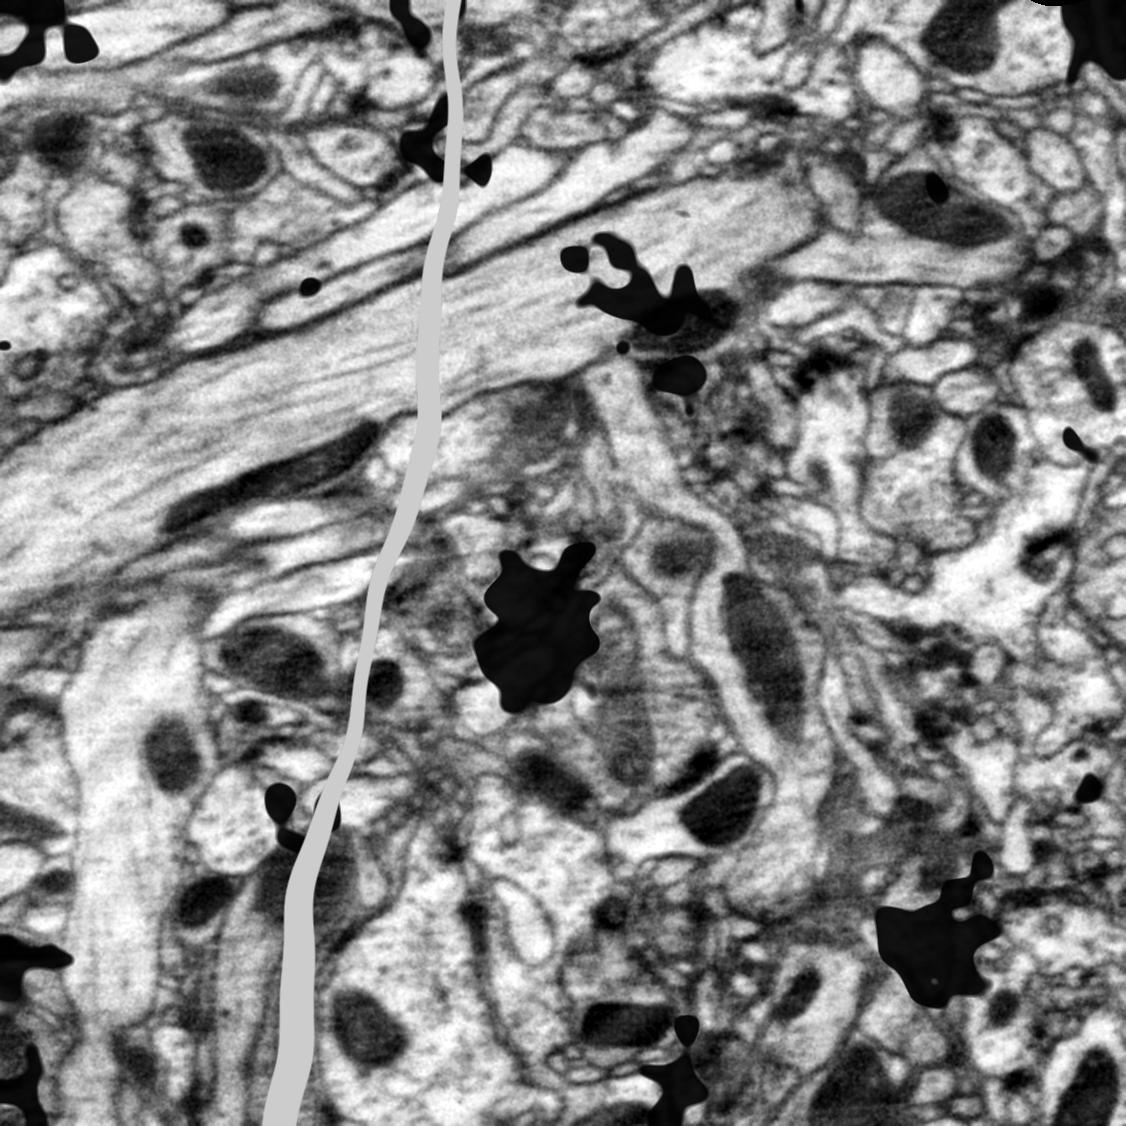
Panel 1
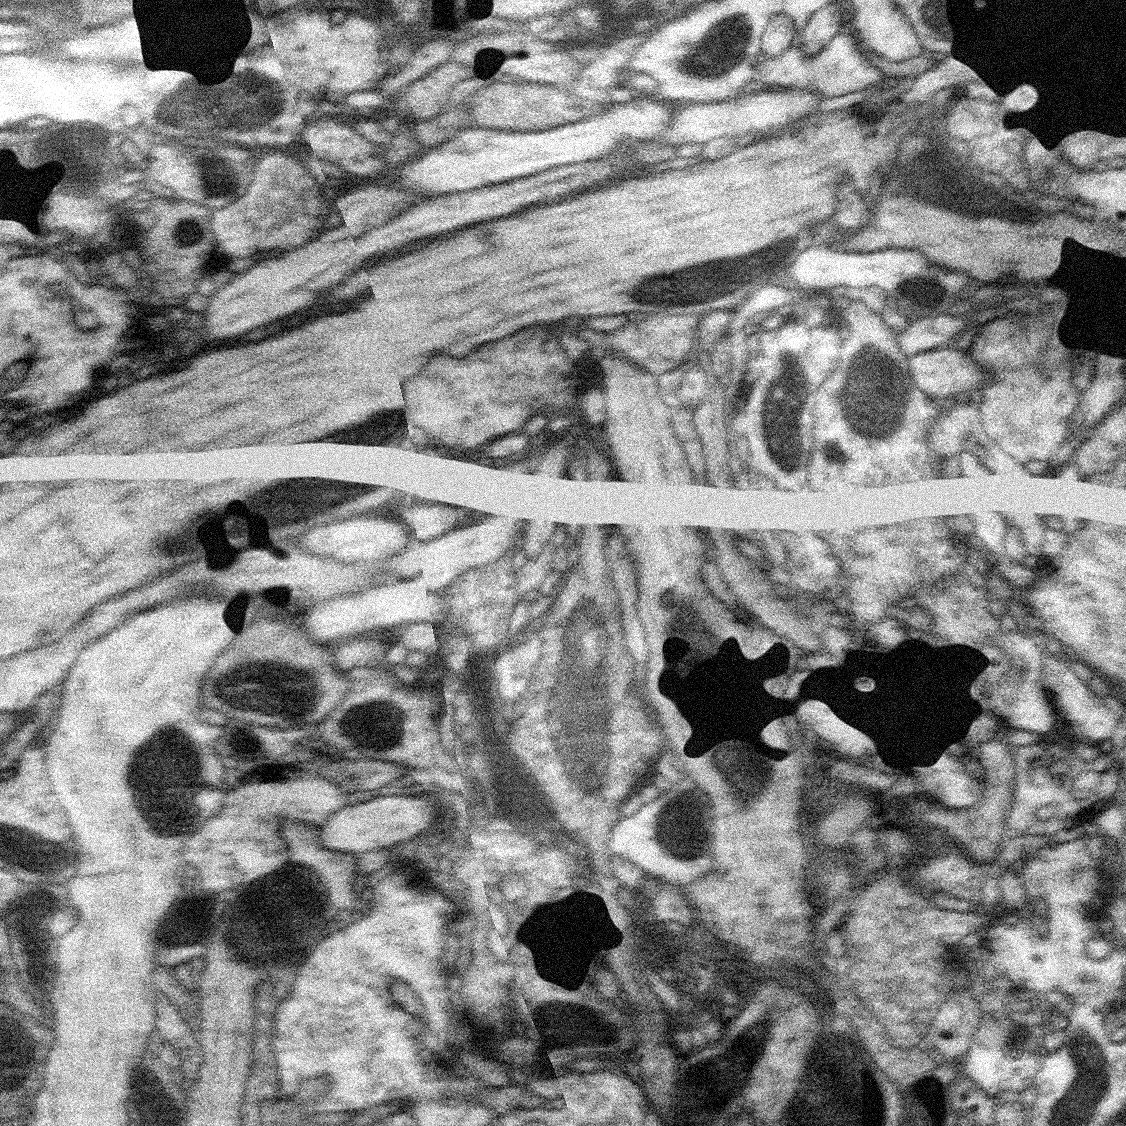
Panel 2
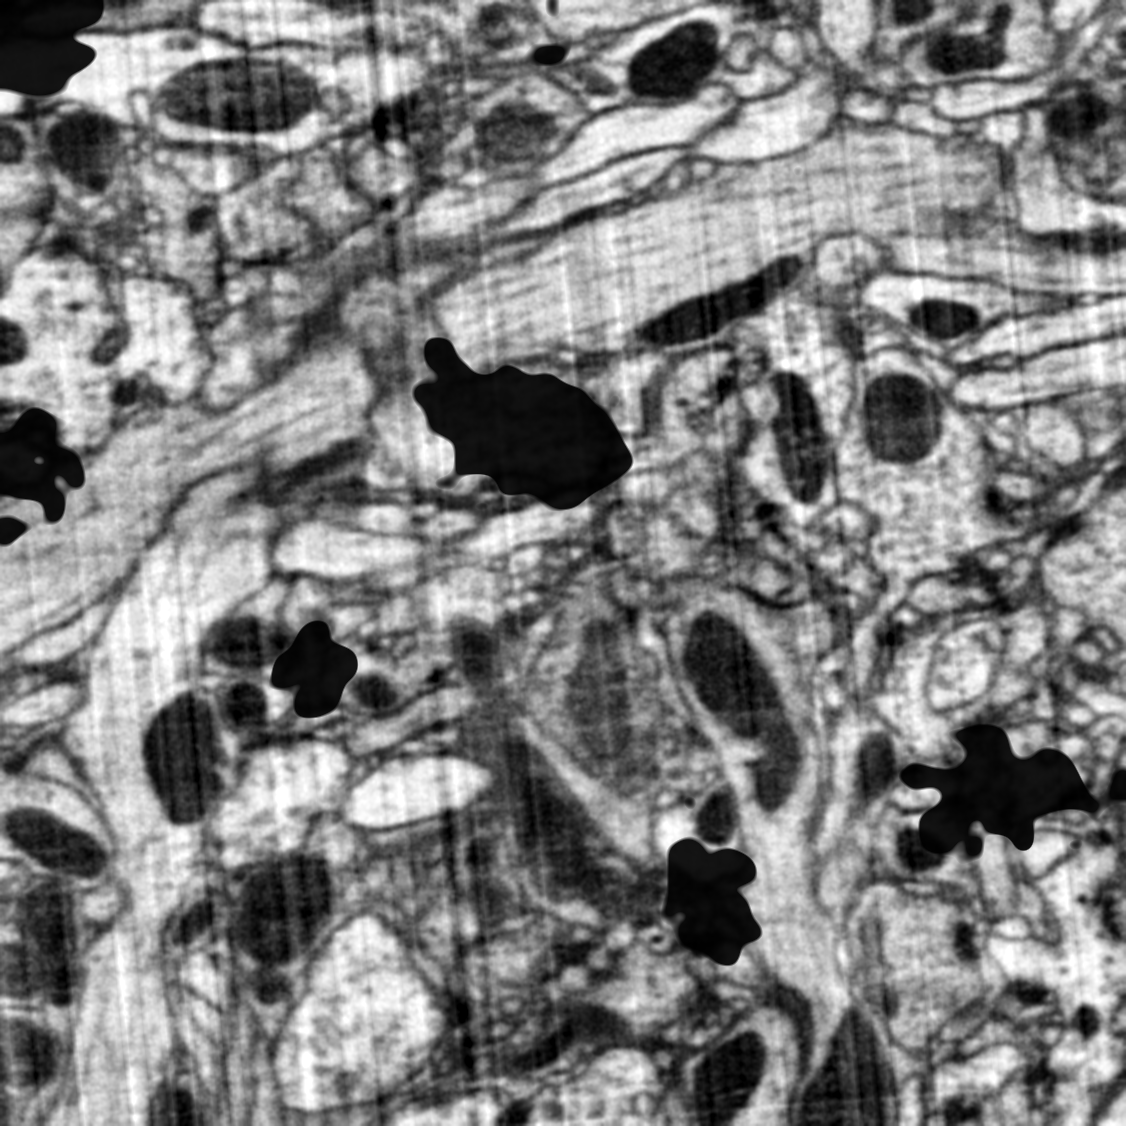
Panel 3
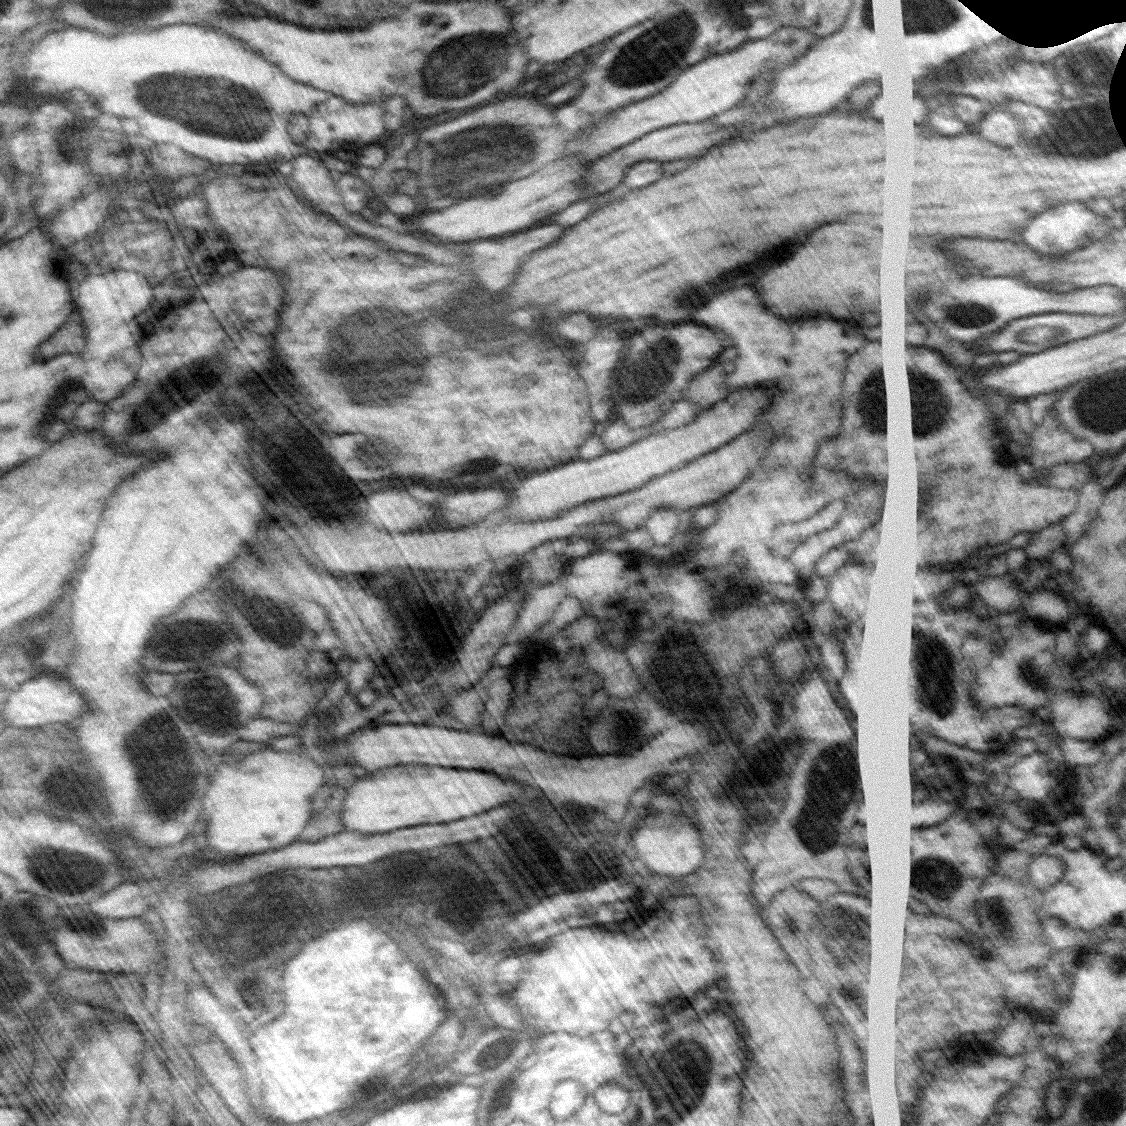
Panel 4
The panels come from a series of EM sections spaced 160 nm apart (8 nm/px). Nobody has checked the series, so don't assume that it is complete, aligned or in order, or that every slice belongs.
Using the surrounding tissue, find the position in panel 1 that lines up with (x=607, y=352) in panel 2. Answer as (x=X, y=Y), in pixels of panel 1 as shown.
(x=610, y=407)

